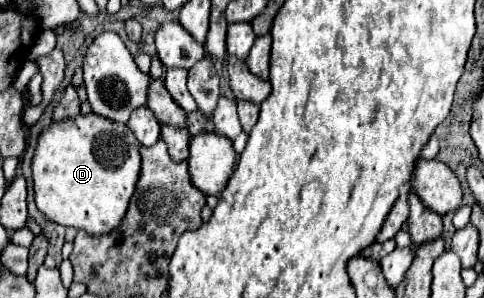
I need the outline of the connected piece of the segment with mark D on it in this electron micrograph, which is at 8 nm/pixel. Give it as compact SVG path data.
M94 112L78 114L76 118L68 118L64 122L52 122L38 136L38 146L32 158L32 178L36 192L38 210L56 224L72 226L78 230L86 230L92 236L102 236L114 230L126 214L128 200L134 194L138 174L140 174L140 144L136 136L126 124L112 122Z

